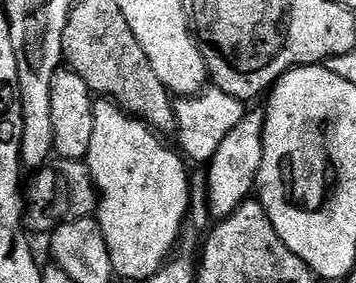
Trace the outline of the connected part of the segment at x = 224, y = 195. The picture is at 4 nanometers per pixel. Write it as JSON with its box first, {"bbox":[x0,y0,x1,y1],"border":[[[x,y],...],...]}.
{"bbox":[206,109,265,220],"border":[[[262,109],[244,113],[241,124],[221,140],[221,148],[212,156],[206,167],[207,203],[211,209],[211,217],[222,220],[233,216],[241,204],[252,197],[256,189],[261,164],[263,163],[263,120],[265,114]]]}

